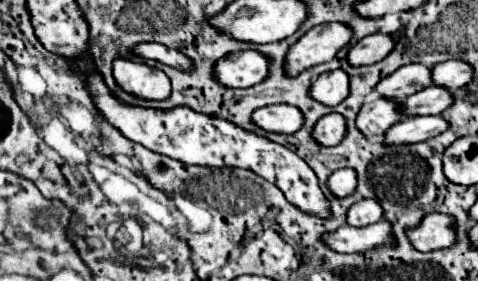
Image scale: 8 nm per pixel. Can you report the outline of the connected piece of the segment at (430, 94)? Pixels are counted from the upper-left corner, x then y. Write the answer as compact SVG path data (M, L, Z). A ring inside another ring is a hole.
M427 87L417 91L401 101L399 111L403 117L417 117L417 115L439 115L453 103L453 95L445 91L445 87Z

